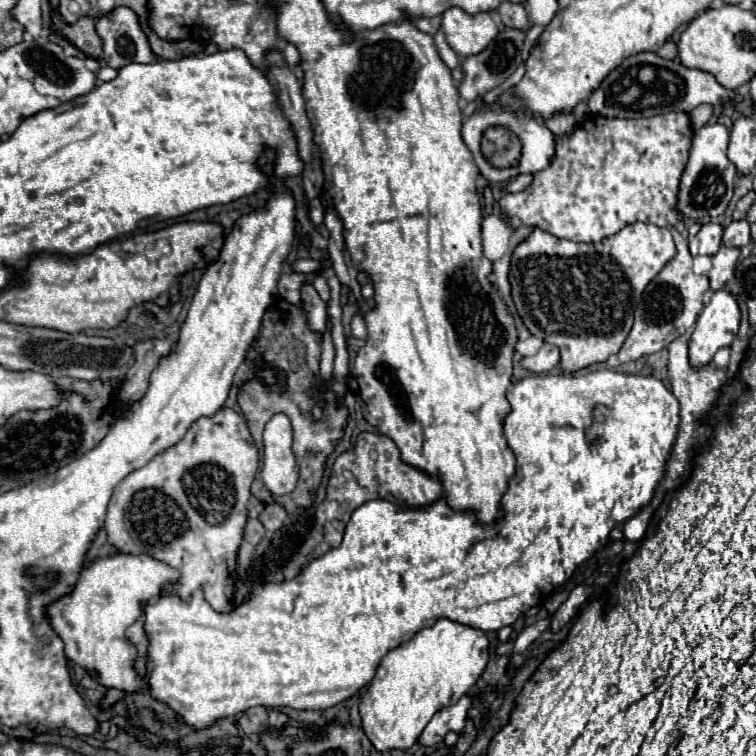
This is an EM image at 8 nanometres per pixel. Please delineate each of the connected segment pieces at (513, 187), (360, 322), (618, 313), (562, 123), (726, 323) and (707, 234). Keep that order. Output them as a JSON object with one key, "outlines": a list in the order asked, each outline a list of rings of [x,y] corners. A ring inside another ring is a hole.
{"outlines":[[[[518,175],[515,179],[503,186],[503,190],[507,193],[516,193],[527,188],[532,182],[532,175]]],[[[360,312],[354,314],[352,322],[350,322],[350,328],[352,328],[352,336],[354,338],[360,338],[360,340],[366,340],[366,322],[364,322],[364,316]]],[[[644,222],[628,224],[612,238],[604,238],[598,244],[560,240],[536,228],[530,238],[522,242],[512,254],[512,296],[528,330],[544,342],[558,346],[562,354],[560,366],[566,374],[572,374],[590,364],[606,362],[610,356],[618,354],[632,328],[634,308],[640,302],[644,288],[664,268],[664,264],[672,260],[674,254],[676,246],[670,230]]],[[[556,112],[554,116],[542,120],[544,126],[548,126],[556,136],[562,136],[562,134],[568,134],[574,126],[576,126],[576,118],[572,112]]],[[[716,290],[712,294],[712,300],[708,302],[708,306],[704,306],[702,314],[698,316],[696,320],[696,328],[692,332],[692,338],[690,338],[690,364],[700,368],[704,364],[708,364],[712,360],[712,356],[724,348],[724,346],[730,346],[738,334],[738,326],[740,326],[740,308],[738,308],[738,302],[736,298],[726,292],[726,290]]],[[[704,224],[695,236],[689,239],[689,251],[692,256],[712,256],[718,252],[722,244],[722,226],[720,224]]]]}

